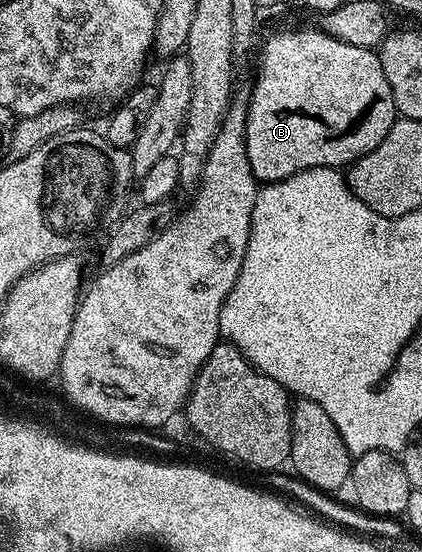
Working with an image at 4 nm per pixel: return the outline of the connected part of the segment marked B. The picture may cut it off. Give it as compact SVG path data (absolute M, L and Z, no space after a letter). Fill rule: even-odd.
M317 26L306 27L303 31L286 31L283 35L274 35L262 47L262 60L258 63L258 80L254 83L254 92L248 95L246 104L246 152L248 153L248 165L252 165L252 173L259 184L275 183L281 179L292 177L304 169L316 169L317 167L349 168L360 157L372 153L384 137L388 137L388 129L392 129L396 112L394 98L392 97L392 85L388 85L388 77L384 77L382 63L378 60L378 51L369 47L357 47L348 45L339 39L333 39L328 33L324 33Z

